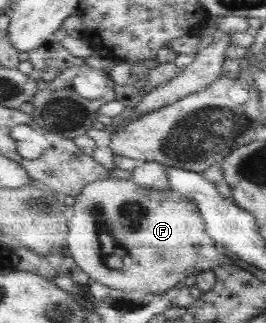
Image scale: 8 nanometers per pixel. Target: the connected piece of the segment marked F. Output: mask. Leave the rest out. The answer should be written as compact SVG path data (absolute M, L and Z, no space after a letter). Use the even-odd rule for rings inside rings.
M111 177L87 184L74 198L75 215L68 222L68 234L66 235L67 253L73 257L75 263L89 275L91 280L108 285L110 288L125 291L141 290L147 293L160 294L171 289L171 287L176 287L179 281L185 280L189 275L201 274L203 271L212 270L217 265L233 261L232 256L220 253L215 242L209 237L197 204L193 200L177 194L171 188L157 191L151 188L143 188L133 182L132 179L124 180ZM97 223L101 223L103 231L111 235L111 237L101 237L101 249L105 249L106 256L114 252L113 239L115 239L119 247L123 247L125 251L131 251L129 255L139 257L141 263L145 263L145 265L135 265L129 269L123 267L123 271L113 271L112 268L105 267L103 255L99 253Z

